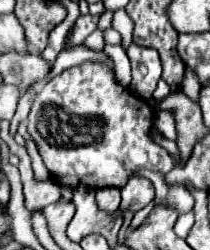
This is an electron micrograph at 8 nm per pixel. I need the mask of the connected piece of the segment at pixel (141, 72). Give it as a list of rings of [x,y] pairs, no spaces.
[[[132,44],[126,50],[130,64],[132,64],[132,84],[130,90],[134,94],[138,94],[144,100],[152,98],[152,92],[156,90],[156,84],[162,76],[162,66],[160,66],[160,58],[158,52],[152,48],[144,48],[144,46],[136,46]]]

